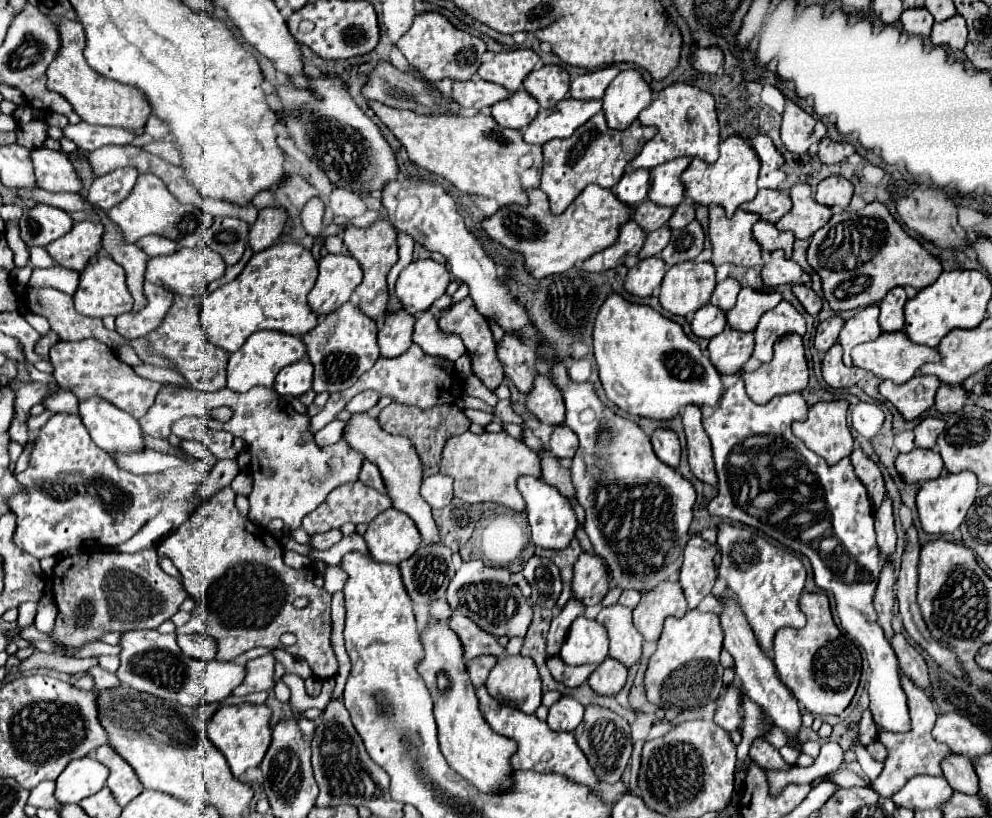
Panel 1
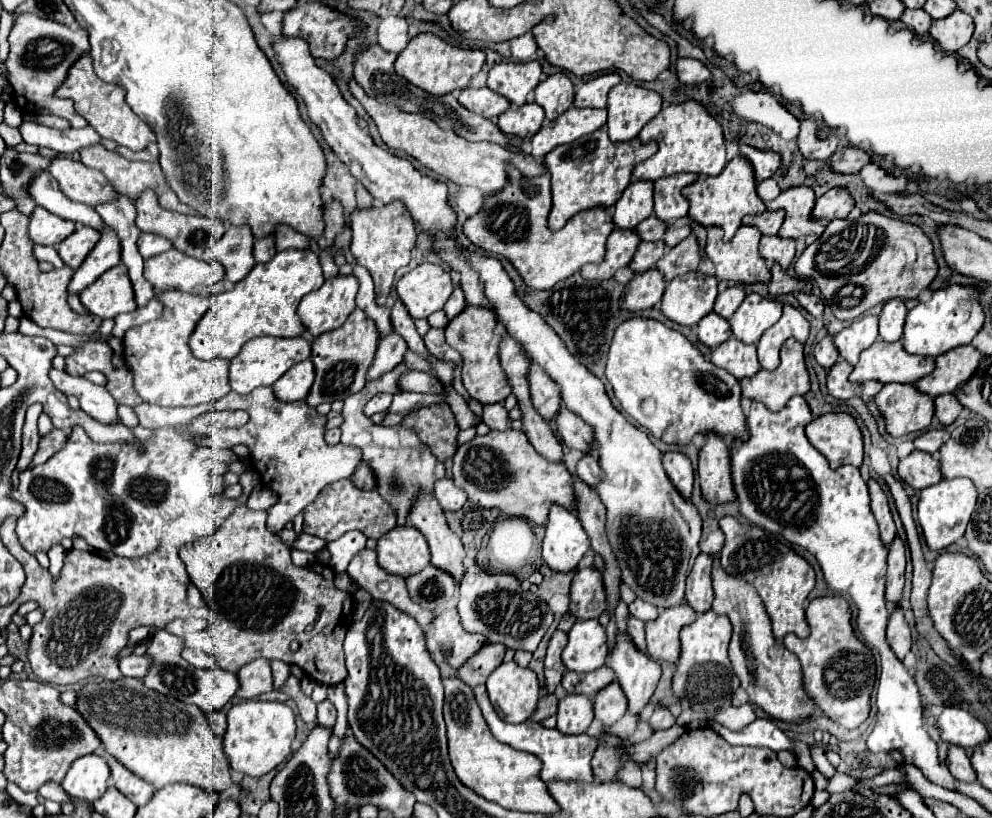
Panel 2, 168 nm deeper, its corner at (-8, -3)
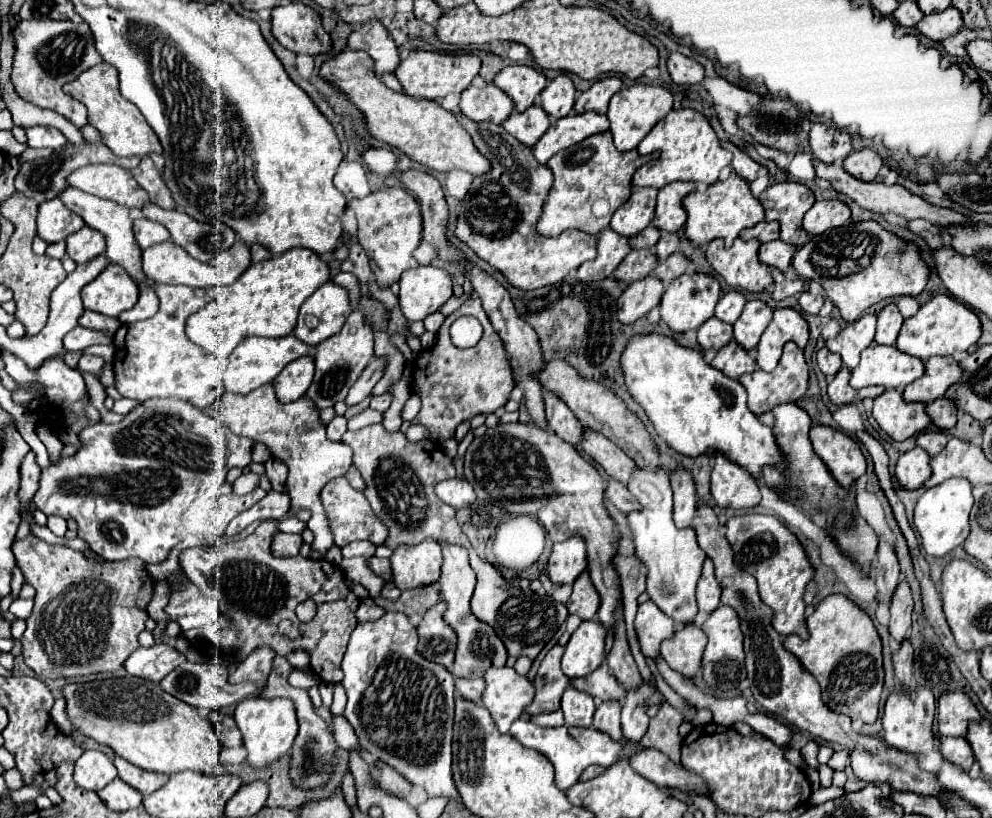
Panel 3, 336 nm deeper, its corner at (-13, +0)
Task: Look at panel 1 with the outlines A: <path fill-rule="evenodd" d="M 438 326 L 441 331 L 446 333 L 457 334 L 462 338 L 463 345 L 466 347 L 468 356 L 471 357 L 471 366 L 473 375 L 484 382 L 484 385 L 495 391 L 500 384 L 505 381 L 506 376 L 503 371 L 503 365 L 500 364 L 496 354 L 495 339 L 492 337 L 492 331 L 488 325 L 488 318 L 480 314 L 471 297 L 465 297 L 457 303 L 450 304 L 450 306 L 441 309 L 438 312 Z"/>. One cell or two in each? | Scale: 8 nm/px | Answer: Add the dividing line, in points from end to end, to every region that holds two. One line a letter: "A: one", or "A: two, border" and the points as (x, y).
A: one

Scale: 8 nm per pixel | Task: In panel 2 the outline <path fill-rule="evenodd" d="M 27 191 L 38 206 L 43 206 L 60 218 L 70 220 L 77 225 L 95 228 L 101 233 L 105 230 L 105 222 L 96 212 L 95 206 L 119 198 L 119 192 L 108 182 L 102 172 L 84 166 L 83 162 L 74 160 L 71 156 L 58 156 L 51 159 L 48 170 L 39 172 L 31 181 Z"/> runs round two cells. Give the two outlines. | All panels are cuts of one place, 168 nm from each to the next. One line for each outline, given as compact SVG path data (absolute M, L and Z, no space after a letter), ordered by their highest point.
M71 156L51 159L47 171L58 181L62 192L75 202L95 207L119 198L119 192L102 172L84 166L83 162Z
M39 172L31 181L27 191L38 206L43 206L60 218L70 220L77 225L95 228L101 233L105 230L105 222L95 207L70 200L59 188L58 181L50 175L50 172Z

